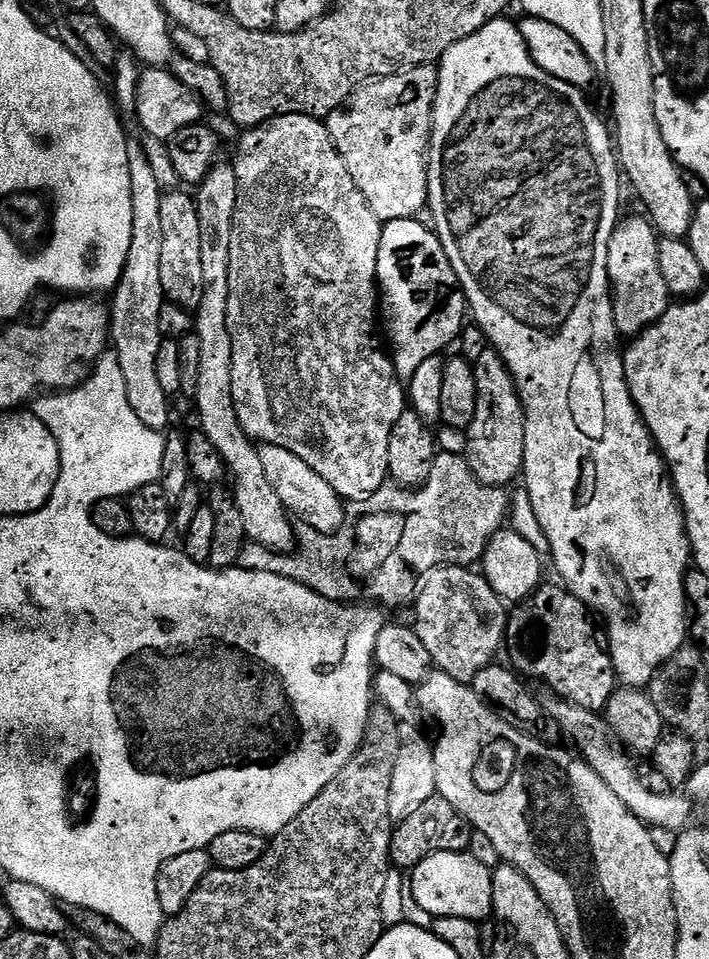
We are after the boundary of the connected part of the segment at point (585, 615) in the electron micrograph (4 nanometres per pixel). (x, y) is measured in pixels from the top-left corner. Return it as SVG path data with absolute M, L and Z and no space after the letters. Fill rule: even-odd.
M541 586L513 608L516 609L511 609L506 633L506 652L512 655L511 667L525 677L541 680L563 700L591 712L600 712L610 694L616 691L618 677L611 651L602 636L600 641L588 605L563 586Z

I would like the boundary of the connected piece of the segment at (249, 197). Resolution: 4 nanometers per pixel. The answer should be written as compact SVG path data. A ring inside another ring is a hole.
M286 114L268 120L266 123L258 125L257 128L249 128L241 136L244 137L240 140L240 149L236 152L236 160L234 159L236 181L238 182L238 206L234 210L234 234L230 242L230 314L228 315L228 325L232 335L232 393L234 394L238 422L242 422L242 430L246 430L246 434L253 442L291 448L294 454L298 454L298 458L302 458L302 462L306 462L306 466L310 466L310 470L314 470L314 474L322 474L322 478L326 478L326 482L330 482L330 486L334 486L334 490L345 501L360 500L363 496L364 499L371 497L373 492L385 487L386 481L389 479L390 430L394 430L394 422L398 422L398 418L402 418L402 414L406 410L406 388L400 375L396 372L396 361L389 353L388 356L384 353L384 348L380 345L379 338L376 337L376 316L378 320L376 271L378 270L378 246L382 242L384 224L376 217L374 210L370 210L370 202L366 202L366 198L362 194L362 190L358 190L354 178L350 178L350 170L323 119L306 114Z

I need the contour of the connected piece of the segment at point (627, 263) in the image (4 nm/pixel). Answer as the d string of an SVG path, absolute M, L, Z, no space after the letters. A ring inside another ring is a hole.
M625 215L617 223L614 234L610 238L608 247L608 283L612 294L612 309L614 310L614 322L616 330L624 338L635 338L640 335L644 329L661 320L668 313L670 307L670 297L666 290L666 281L662 279L662 270L658 270L658 246L661 237L655 228L652 227L652 221L640 216Z

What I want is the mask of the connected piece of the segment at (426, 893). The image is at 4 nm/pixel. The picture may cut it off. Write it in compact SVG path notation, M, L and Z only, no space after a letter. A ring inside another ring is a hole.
M433 852L432 855L427 856L422 862L418 862L416 867L411 869L410 876L412 876L412 886L410 882L410 892L412 888L412 896L416 899L415 906L421 913L428 913L433 918L437 916L449 916L450 918L466 918L467 920L474 920L477 922L484 922L484 919L489 919L492 916L492 872L486 866L482 866L482 862L478 862L471 854L464 852Z

